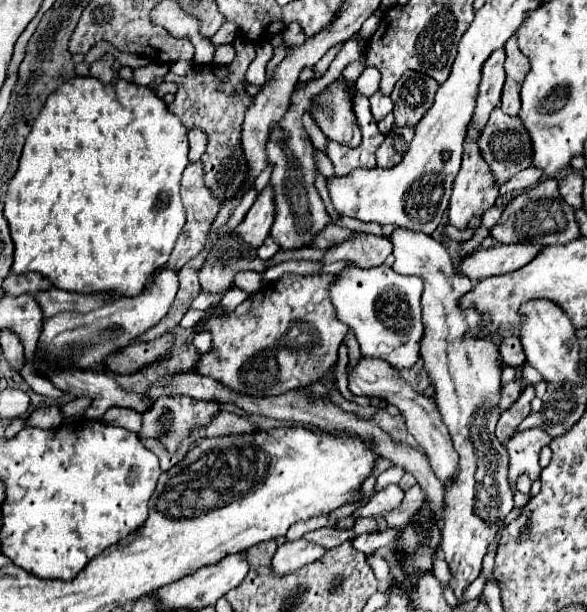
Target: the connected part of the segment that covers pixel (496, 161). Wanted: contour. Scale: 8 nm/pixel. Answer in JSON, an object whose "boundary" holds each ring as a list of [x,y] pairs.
{"boundary":[[[495,107],[491,111],[491,117],[479,137],[479,147],[483,151],[485,161],[489,163],[495,179],[499,185],[503,185],[505,181],[509,181],[515,173],[531,167],[533,163],[533,149],[531,149],[531,137],[529,131],[525,129],[525,125],[521,123],[519,117],[509,117],[505,115],[499,107]]]}

